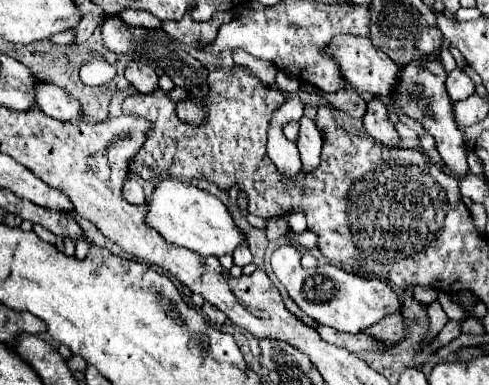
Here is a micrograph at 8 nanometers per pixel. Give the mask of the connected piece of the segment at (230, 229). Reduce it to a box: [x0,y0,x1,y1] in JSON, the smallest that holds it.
[145,178,243,258]

